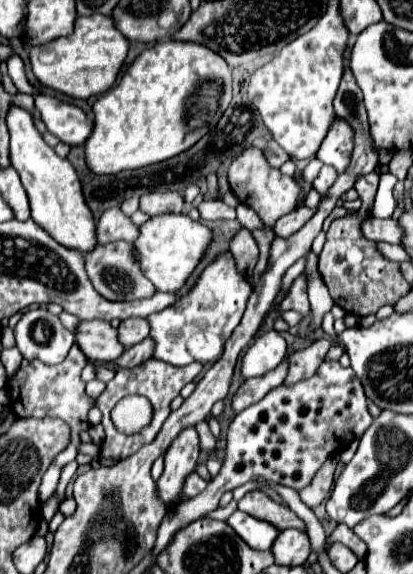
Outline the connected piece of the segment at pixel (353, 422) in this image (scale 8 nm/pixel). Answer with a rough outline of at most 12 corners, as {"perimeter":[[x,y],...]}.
{"perimeter":[[338,361],[234,417],[220,473],[164,517],[158,555],[226,491],[300,491],[370,425]]}

